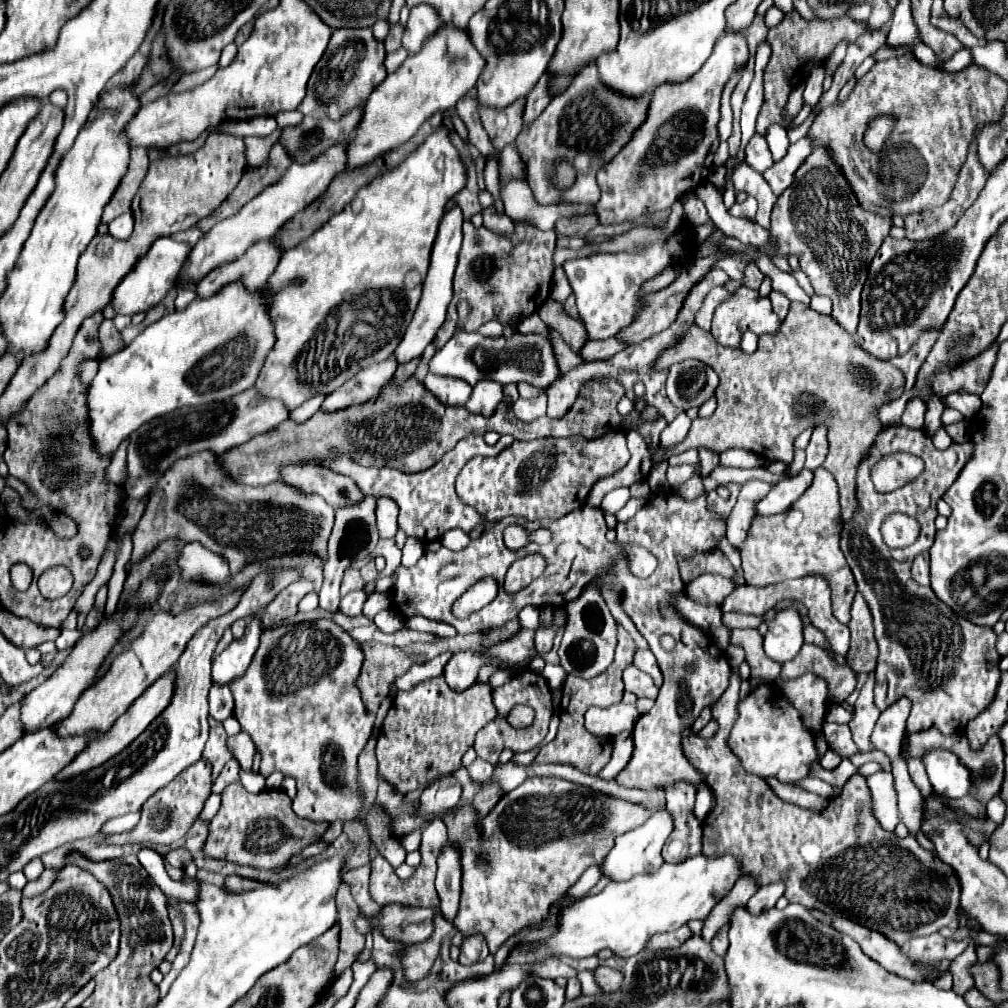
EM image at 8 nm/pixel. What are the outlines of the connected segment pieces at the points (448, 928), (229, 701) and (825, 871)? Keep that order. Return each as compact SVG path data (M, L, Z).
M435 912L435 932L429 940L419 942L419 944L411 944L405 946L401 950L401 964L403 964L403 974L409 982L417 982L423 980L427 976L427 972L431 970L433 962L437 960L441 942L453 934L453 924L443 924L441 922L441 912Z
M213 686L209 692L209 714L215 720L225 720L233 714L233 695L229 686Z
M733 670L729 688L713 704L715 720L719 722L717 734L713 738L683 740L689 762L705 774L705 782L709 782L709 788L717 800L715 810L703 822L703 856L719 858L719 854L733 854L733 858L741 858L741 876L757 878L759 886L785 882L785 898L789 902L797 902L805 908L817 908L831 916L855 920L857 924L887 934L897 944L905 944L915 936L929 936L943 926L955 930L959 910L959 882L955 872L931 852L917 846L913 836L901 840L877 826L877 818L873 818L873 802L869 802L869 788L865 786L863 776L851 776L841 794L833 798L825 810L815 812L781 802L763 778L743 770L741 762L727 746L729 732L737 720L739 684L741 680L737 670Z

